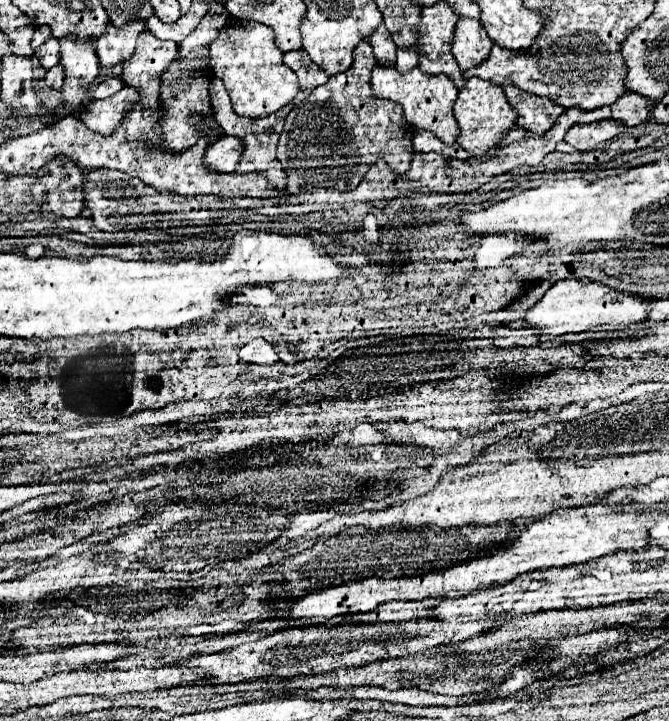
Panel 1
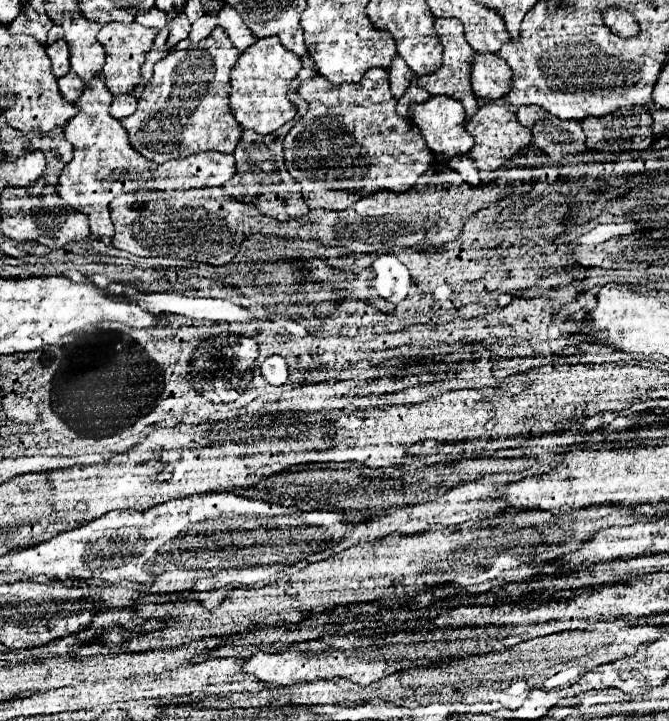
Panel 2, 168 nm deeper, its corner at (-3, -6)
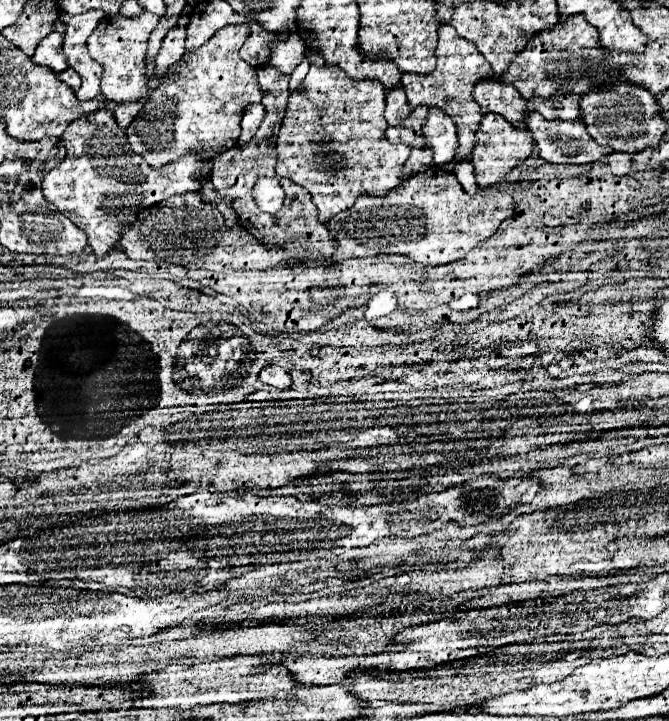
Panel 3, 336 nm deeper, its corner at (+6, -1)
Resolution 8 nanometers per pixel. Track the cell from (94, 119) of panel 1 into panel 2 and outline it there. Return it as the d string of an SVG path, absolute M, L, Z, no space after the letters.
M221 27L203 43L203 49L171 51L154 65L152 79L145 85L139 107L119 123L143 157L165 163L205 151L233 153L241 139L241 127L229 111L229 69L235 65L239 51L231 45Z

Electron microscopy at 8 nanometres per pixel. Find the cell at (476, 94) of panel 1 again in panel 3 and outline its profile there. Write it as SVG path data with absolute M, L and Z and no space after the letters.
M484 114L480 130L476 132L476 146L472 152L472 164L476 168L478 186L490 188L500 184L510 170L518 168L520 162L532 154L532 148L534 148L534 140L528 130L514 128L508 120L504 120L498 114Z

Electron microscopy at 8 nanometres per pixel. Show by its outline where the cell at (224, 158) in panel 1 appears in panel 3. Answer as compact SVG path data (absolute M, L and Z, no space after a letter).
M98 110L90 116L74 120L66 128L62 142L64 142L68 154L66 154L64 162L58 164L58 168L54 168L52 172L48 172L44 176L42 192L50 204L54 204L64 216L68 216L80 230L86 232L88 244L98 258L104 258L108 252L114 250L114 246L118 244L118 240L124 232L120 228L126 228L130 224L128 222L130 214L104 214L104 210L144 210L144 208L164 202L166 198L170 198L174 194L196 192L200 188L200 182L196 182L196 174L202 172L204 176L208 176L212 170L212 162L202 162L202 160L198 160L196 154L186 154L182 160L166 164L162 168L150 168L142 156L132 152L126 134L118 128L110 110Z

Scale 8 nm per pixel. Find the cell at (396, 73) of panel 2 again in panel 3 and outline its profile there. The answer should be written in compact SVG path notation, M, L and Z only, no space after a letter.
M396 86L392 90L386 92L386 120L390 126L402 126L402 122L408 118L410 114L410 106L404 94L402 86Z

